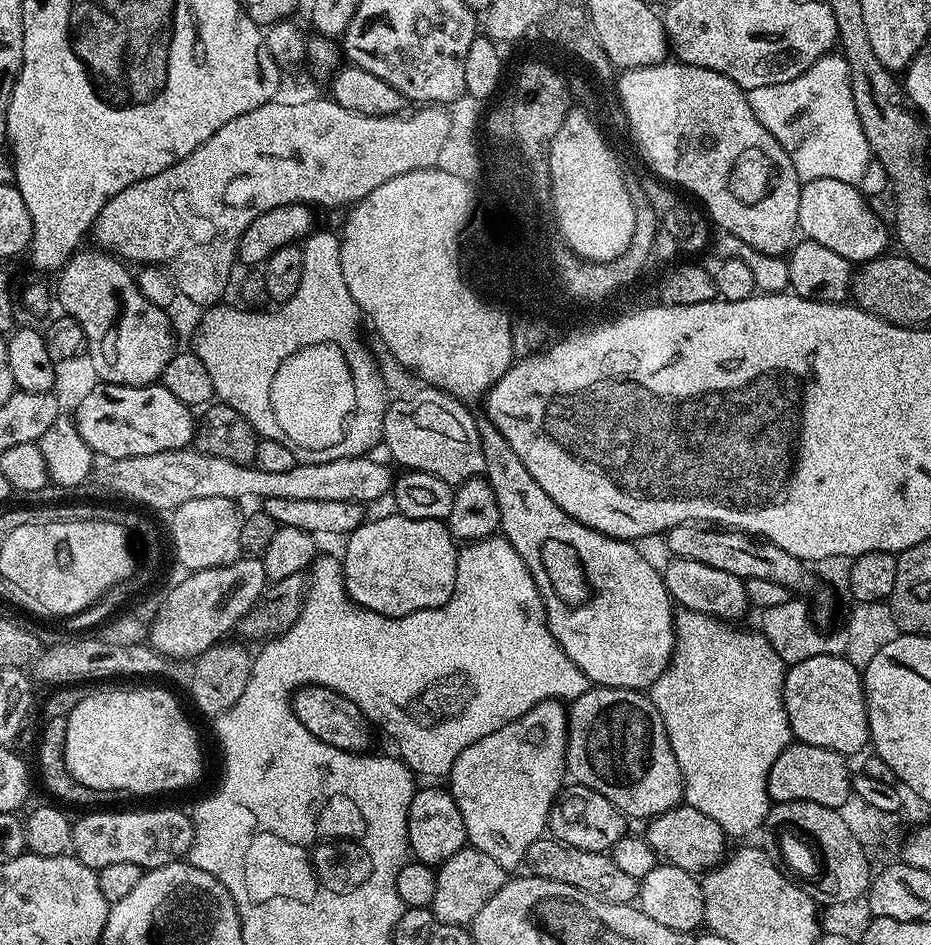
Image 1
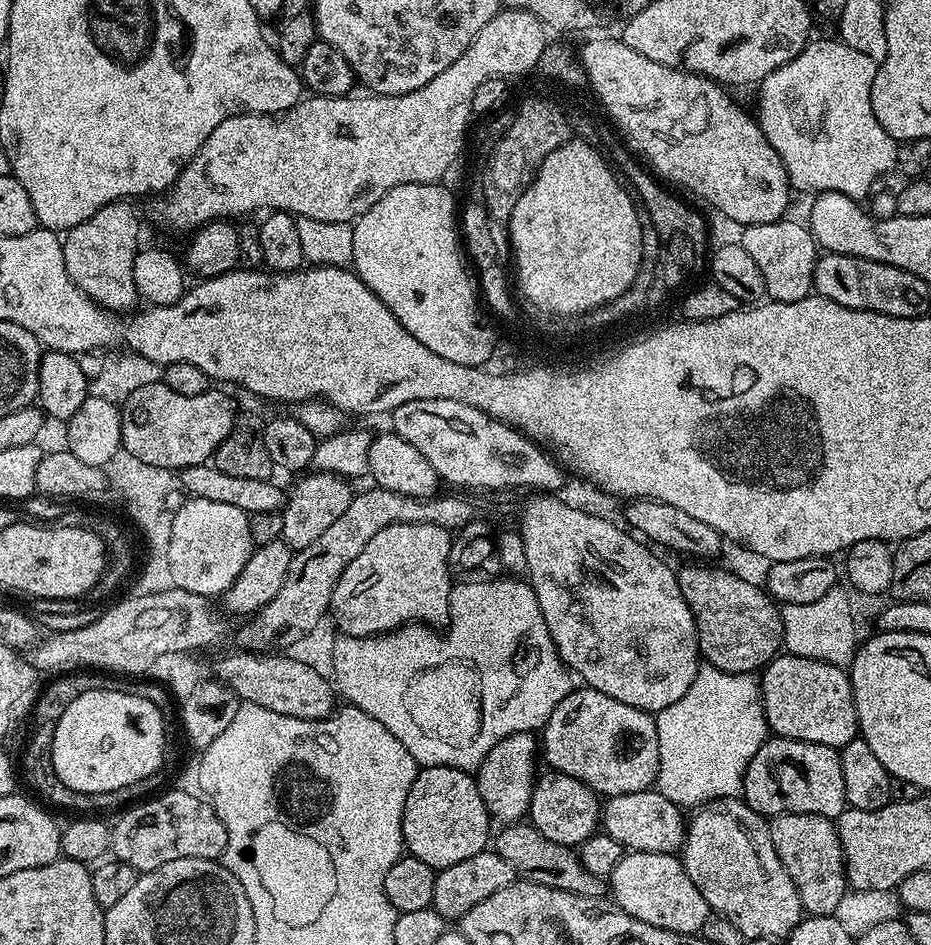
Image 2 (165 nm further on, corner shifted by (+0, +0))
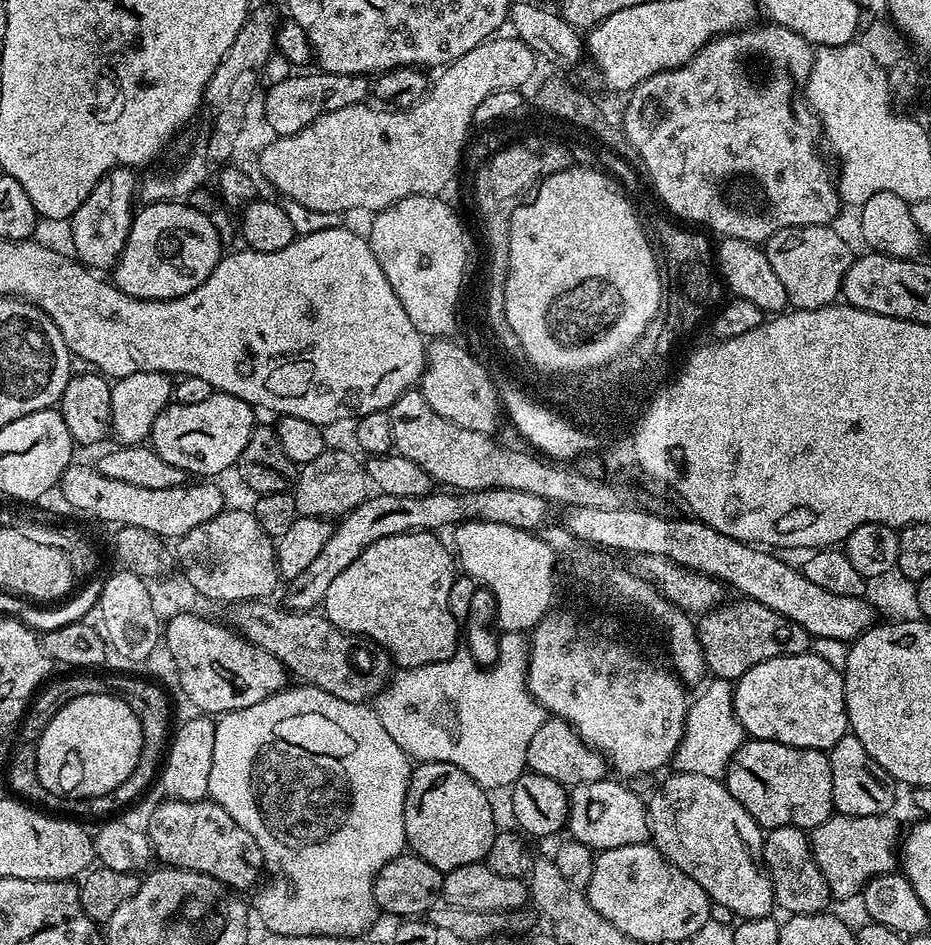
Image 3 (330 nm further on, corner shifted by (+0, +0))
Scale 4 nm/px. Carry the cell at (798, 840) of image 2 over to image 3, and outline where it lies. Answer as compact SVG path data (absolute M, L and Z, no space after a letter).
M794 826L771 829L764 838L762 860L772 875L776 904L784 907L785 913L805 916L811 912L823 912L829 907L828 883L818 868L818 862L812 853L811 839L805 829Z

